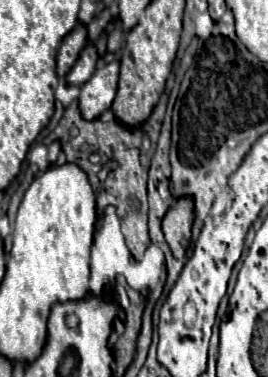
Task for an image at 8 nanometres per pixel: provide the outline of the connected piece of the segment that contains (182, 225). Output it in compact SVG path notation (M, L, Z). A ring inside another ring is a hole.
M188 197L178 199L176 205L166 213L162 221L162 231L166 235L166 243L172 255L182 261L186 257L186 249L190 245L190 227L192 227L192 201Z

